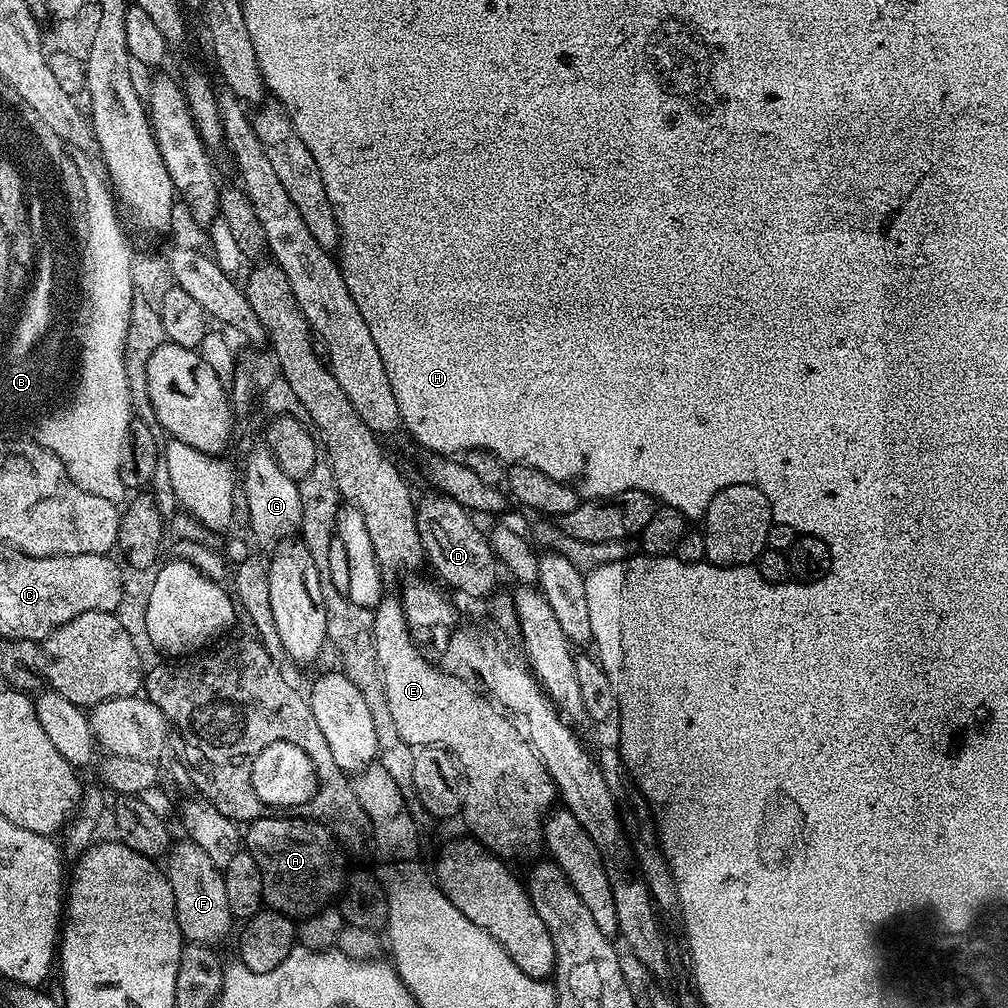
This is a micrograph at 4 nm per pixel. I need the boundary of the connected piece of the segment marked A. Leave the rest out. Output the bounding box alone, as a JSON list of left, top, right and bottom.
[246,814,345,914]

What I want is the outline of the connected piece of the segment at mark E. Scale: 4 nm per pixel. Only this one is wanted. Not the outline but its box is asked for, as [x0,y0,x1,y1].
[372,599,558,833]

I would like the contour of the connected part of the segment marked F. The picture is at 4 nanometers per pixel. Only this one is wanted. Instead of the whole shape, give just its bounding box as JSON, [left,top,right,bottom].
[164,840,234,944]

